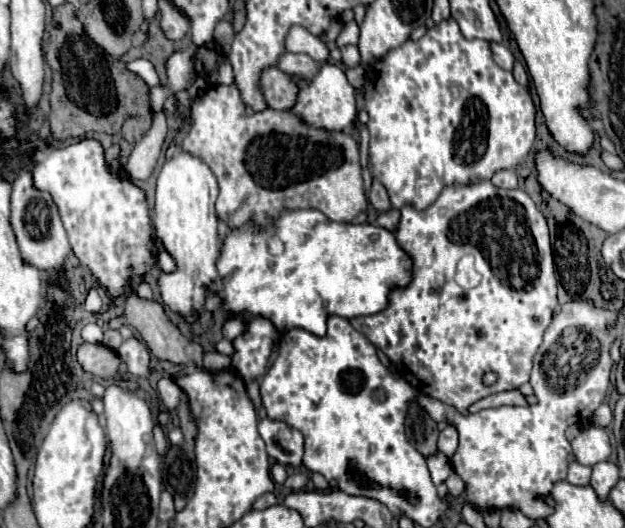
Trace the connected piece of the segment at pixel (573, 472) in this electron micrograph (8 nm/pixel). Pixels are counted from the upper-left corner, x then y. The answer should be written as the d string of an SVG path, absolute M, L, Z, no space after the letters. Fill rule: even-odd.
M577 461L569 463L569 471L567 471L567 481L571 485L589 485L589 479L591 479L591 467L585 467L585 465L579 465Z

